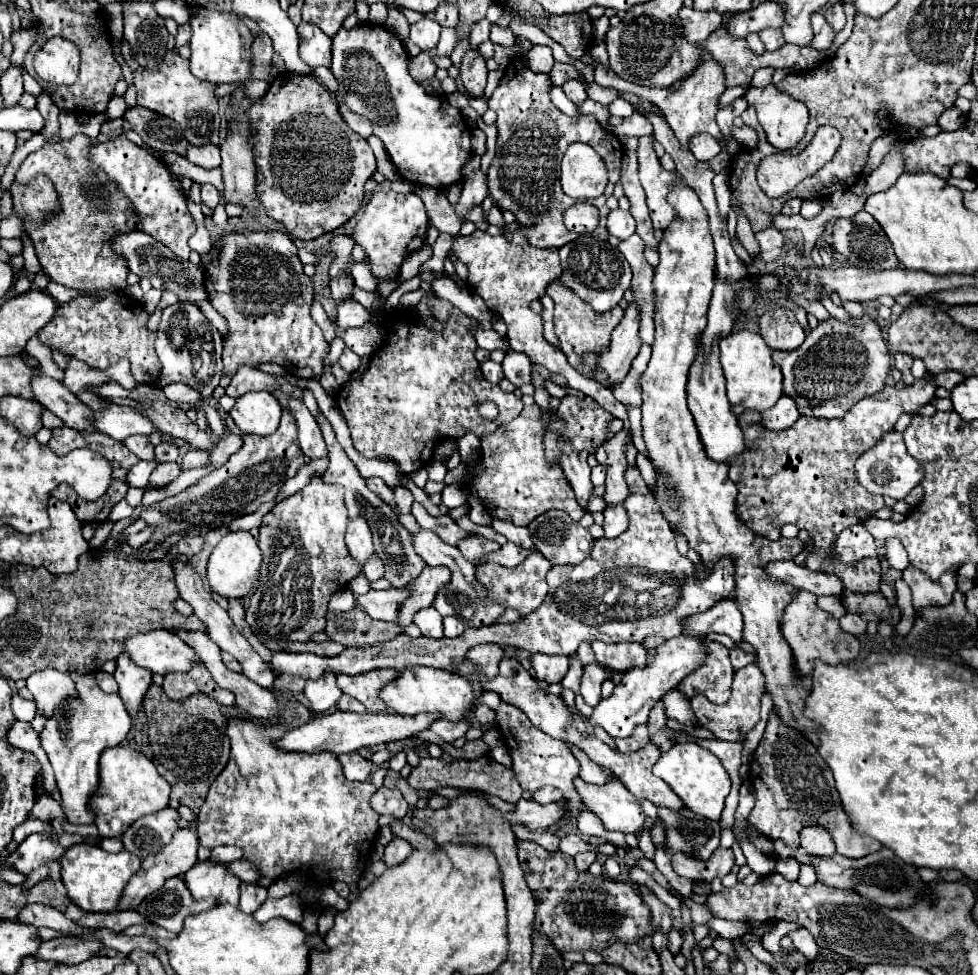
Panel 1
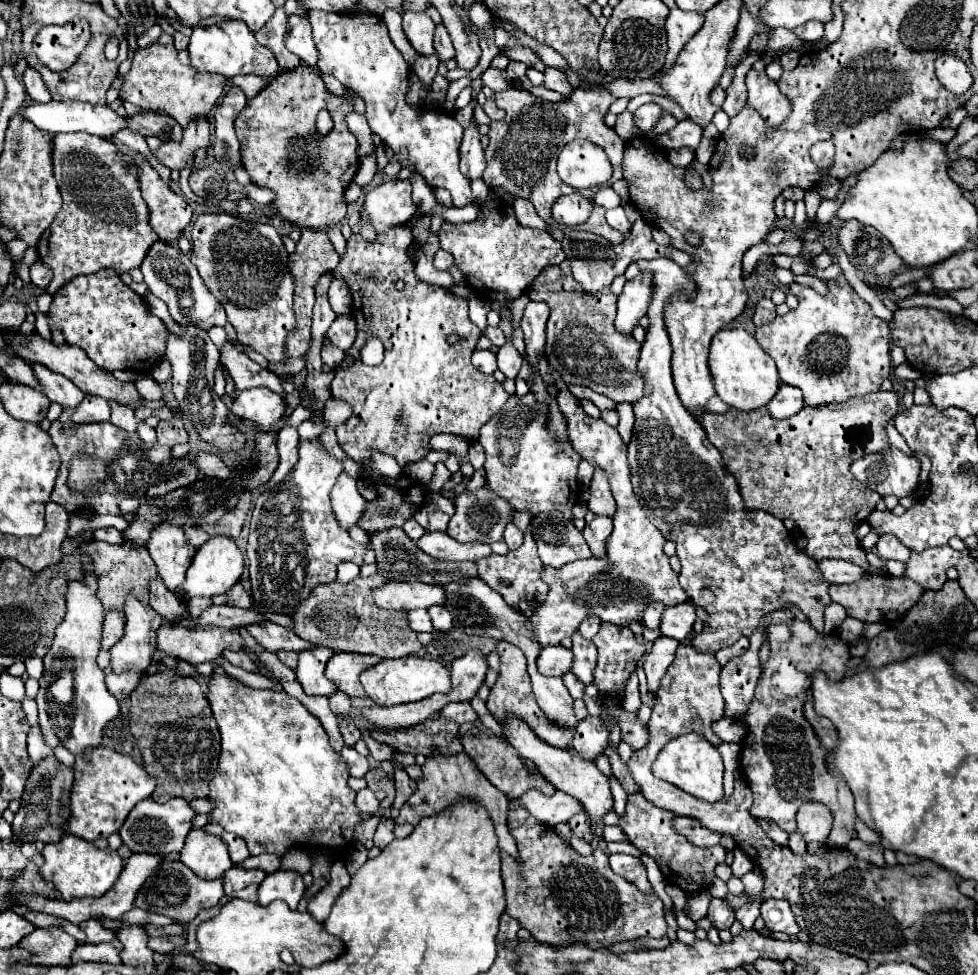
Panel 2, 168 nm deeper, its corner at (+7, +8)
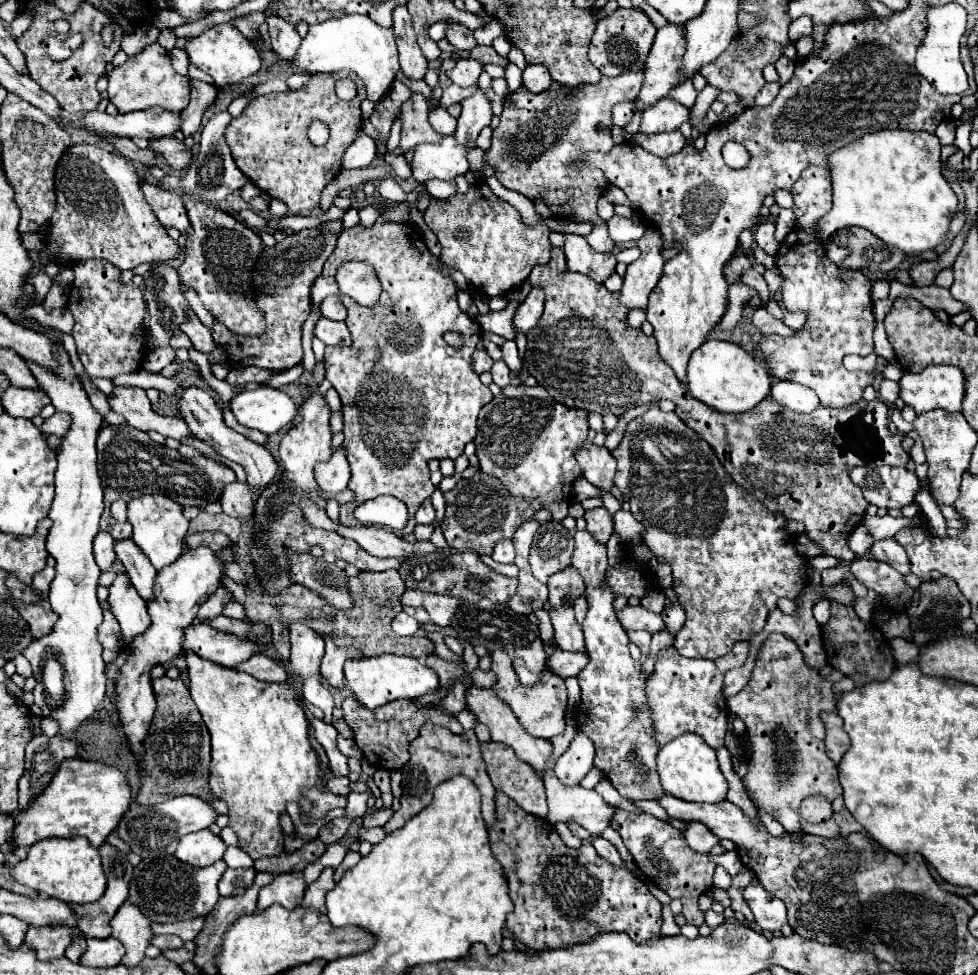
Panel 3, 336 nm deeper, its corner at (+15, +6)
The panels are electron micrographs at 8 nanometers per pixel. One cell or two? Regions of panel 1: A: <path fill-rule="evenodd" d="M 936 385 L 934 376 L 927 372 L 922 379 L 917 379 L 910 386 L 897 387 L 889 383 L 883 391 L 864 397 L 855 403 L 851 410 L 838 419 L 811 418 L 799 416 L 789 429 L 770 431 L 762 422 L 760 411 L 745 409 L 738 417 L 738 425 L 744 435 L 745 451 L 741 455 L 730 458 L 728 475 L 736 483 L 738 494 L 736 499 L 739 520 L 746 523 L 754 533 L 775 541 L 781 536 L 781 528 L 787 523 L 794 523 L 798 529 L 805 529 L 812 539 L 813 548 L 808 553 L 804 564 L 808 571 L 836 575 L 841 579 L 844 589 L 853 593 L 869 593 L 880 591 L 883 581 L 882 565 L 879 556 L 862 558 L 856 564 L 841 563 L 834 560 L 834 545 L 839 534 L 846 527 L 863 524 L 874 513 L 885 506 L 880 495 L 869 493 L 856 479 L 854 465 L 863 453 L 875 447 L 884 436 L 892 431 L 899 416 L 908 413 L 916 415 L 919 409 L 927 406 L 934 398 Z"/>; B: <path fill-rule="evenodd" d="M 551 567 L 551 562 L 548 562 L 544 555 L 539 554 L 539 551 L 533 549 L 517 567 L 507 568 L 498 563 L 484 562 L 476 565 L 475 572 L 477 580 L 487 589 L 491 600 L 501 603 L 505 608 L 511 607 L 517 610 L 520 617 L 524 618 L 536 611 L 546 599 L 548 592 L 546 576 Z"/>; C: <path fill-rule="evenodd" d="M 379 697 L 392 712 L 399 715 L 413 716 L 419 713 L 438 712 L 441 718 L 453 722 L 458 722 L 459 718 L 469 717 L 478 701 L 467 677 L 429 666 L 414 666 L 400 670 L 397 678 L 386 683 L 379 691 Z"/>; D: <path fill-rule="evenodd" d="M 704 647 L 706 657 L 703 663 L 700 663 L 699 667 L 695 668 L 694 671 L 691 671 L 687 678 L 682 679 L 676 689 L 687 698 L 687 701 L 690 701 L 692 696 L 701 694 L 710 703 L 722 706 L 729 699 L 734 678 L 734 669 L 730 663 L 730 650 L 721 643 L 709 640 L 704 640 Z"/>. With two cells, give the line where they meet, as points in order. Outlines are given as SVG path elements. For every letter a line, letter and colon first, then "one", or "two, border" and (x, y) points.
A: one
B: one
C: one
D: one

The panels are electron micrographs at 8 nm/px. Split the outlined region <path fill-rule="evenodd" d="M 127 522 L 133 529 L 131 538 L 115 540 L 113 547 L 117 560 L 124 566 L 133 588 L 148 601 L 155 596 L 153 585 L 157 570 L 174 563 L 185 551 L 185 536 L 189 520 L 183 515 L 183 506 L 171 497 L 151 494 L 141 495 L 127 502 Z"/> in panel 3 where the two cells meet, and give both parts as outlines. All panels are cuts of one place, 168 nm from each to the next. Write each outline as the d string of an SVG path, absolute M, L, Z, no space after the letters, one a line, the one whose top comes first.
M151 494L141 495L127 502L127 522L133 529L132 541L137 548L148 557L153 568L163 569L174 563L185 551L185 536L189 528L189 520L183 515L183 506L171 497Z
M131 538L115 540L113 549L117 560L124 566L127 577L132 581L133 588L144 600L151 600L155 596L153 585L157 570L148 557L144 556Z

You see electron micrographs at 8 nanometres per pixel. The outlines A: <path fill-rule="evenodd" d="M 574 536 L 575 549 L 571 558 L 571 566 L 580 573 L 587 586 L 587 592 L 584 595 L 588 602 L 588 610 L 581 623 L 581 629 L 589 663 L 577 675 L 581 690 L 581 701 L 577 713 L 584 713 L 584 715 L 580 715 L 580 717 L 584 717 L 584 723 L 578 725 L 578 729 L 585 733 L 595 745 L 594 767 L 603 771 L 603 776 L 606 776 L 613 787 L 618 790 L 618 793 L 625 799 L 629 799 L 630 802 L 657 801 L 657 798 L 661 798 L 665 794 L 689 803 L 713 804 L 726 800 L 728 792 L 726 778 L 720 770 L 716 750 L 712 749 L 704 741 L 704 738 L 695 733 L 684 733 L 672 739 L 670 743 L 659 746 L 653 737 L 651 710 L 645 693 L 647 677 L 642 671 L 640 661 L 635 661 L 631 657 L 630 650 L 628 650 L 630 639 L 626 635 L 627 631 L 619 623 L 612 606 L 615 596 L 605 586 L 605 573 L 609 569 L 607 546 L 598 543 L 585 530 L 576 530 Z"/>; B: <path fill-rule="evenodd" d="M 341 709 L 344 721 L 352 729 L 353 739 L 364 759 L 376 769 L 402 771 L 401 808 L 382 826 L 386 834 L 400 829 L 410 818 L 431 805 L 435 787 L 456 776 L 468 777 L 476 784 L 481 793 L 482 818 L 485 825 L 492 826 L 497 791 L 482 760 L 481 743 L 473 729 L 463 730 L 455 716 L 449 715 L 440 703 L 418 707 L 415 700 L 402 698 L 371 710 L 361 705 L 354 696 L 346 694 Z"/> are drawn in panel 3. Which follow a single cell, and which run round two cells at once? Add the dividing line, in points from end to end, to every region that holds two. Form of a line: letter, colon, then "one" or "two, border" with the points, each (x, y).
A: two, border (661, 746), (656, 756), (656, 768), (659, 783), (665, 793)
B: two, border (463, 731), (455, 733), (445, 726), (426, 722), (410, 742), (408, 759), (398, 769)

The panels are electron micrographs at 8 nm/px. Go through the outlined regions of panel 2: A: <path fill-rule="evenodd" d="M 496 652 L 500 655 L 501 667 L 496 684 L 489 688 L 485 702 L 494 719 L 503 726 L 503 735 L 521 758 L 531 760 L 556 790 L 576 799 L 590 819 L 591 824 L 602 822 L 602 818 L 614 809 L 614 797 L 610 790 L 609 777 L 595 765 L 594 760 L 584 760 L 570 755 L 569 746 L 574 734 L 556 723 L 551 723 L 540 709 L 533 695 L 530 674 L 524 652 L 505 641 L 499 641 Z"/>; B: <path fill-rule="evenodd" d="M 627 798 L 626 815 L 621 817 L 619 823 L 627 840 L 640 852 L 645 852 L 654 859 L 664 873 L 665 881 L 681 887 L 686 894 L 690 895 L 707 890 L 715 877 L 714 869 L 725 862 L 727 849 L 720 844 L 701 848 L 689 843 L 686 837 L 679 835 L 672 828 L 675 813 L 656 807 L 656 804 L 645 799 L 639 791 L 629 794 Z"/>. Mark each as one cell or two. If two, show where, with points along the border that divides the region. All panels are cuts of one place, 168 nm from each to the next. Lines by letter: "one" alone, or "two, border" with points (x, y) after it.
A: two, border (502, 725), (510, 717), (520, 718), (537, 738), (552, 746), (567, 750)
B: one

